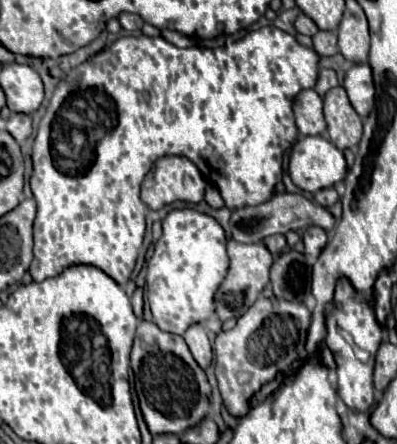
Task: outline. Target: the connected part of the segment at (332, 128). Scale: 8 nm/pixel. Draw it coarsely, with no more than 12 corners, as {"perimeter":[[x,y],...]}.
{"perimeter":[[344,87],[324,95],[330,141],[340,149],[356,147],[362,121]]}

